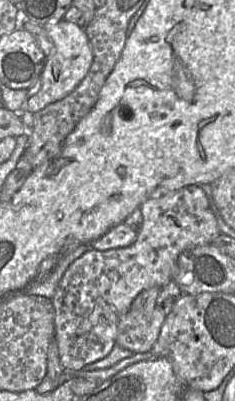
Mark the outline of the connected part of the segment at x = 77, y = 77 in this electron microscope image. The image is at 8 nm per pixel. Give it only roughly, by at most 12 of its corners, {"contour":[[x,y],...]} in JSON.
{"contour":[[43,27],[53,49],[41,87],[23,109],[34,114],[69,95],[93,61],[84,27]]}

